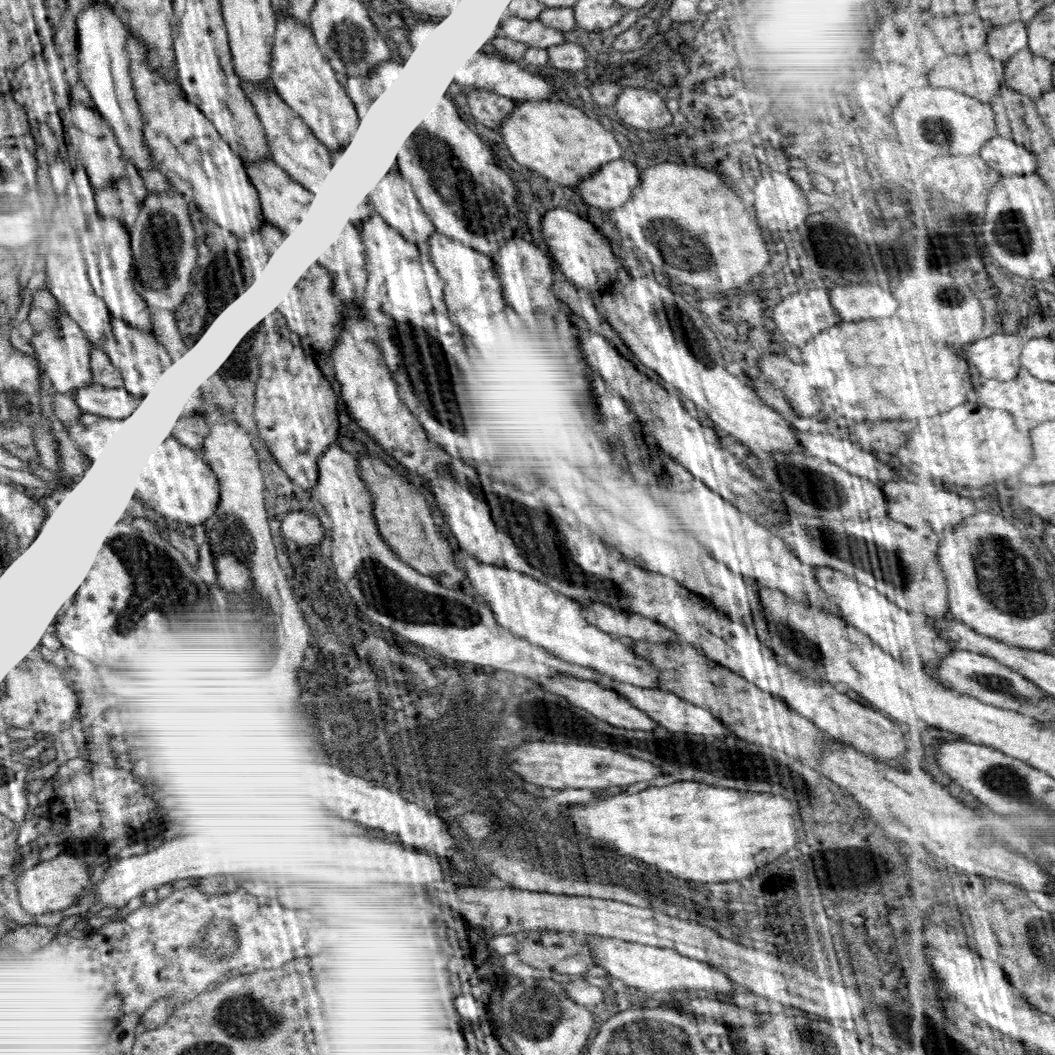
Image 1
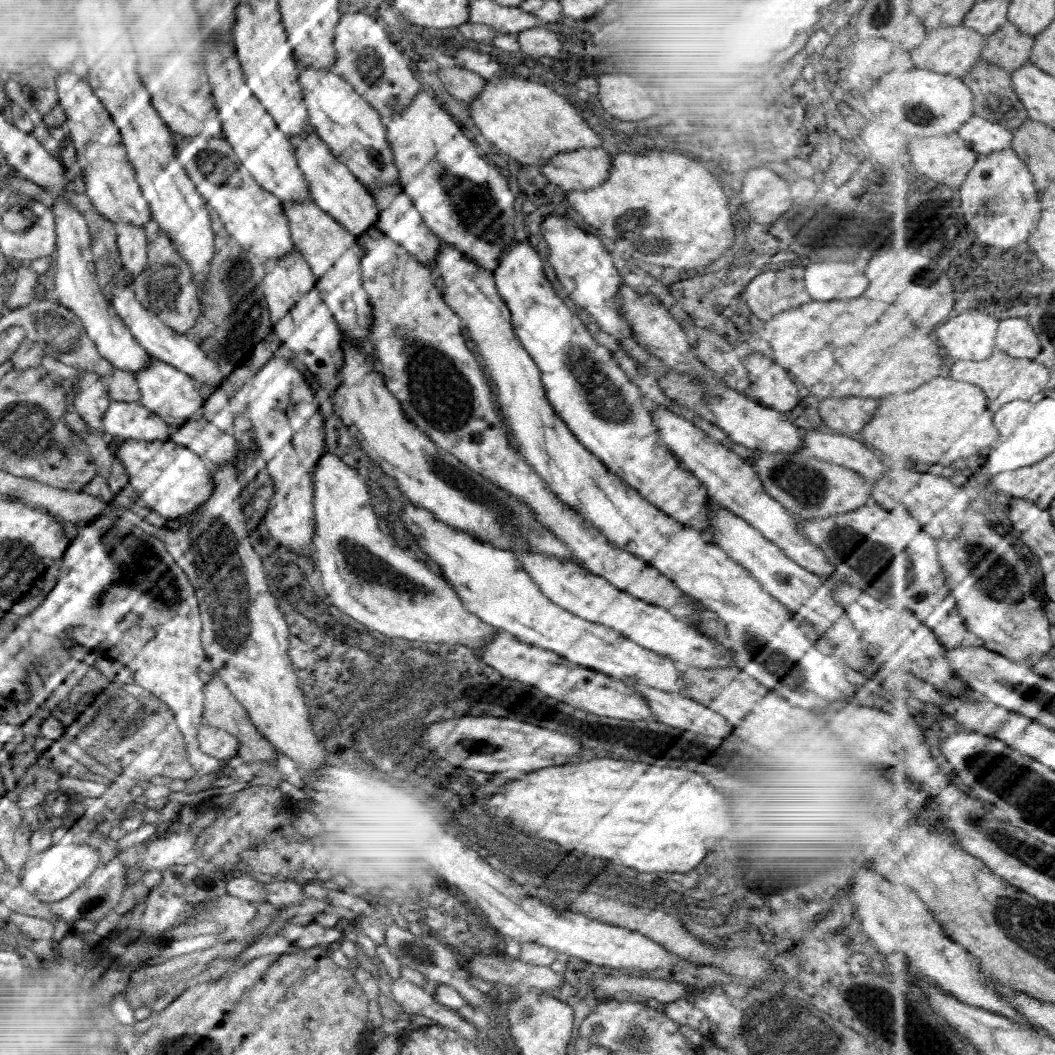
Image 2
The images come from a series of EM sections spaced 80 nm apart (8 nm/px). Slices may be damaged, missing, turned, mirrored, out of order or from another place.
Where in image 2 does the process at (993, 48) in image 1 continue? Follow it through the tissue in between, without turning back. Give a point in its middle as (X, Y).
(989, 16)

